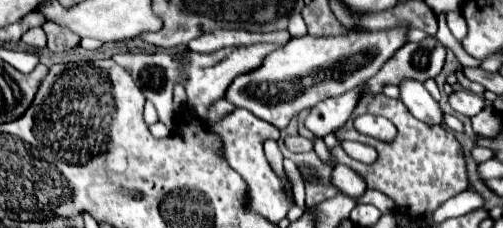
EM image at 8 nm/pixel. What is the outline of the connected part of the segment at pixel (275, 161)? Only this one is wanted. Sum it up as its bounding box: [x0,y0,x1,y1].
[265,139,283,175]

